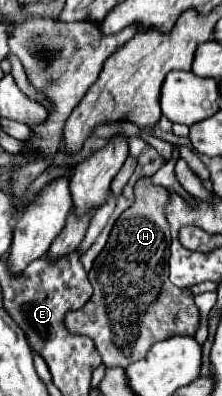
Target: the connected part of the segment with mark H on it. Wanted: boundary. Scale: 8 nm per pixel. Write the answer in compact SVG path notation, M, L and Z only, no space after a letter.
M142 177L134 185L134 195L134 205L118 217L106 247L88 273L94 289L90 301L82 309L66 315L66 327L76 335L94 339L106 367L128 367L144 359L154 343L174 335L192 337L200 325L200 311L194 305L190 289L174 287L166 275L166 259L170 257L166 205L170 201L170 191L154 185L150 177Z

